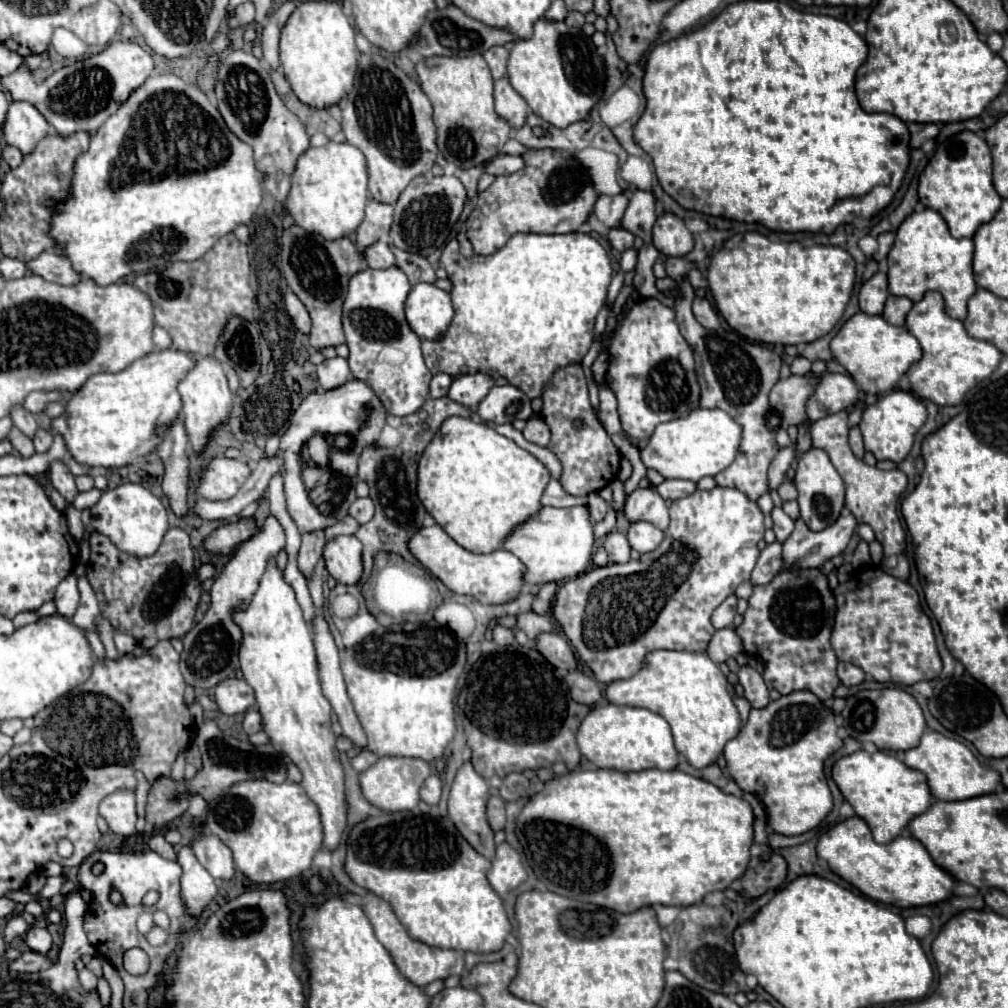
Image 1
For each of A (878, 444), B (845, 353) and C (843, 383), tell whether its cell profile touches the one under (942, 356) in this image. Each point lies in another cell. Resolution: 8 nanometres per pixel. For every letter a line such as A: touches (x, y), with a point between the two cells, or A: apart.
A: touches (916, 395)
B: touches (917, 342)
C: apart

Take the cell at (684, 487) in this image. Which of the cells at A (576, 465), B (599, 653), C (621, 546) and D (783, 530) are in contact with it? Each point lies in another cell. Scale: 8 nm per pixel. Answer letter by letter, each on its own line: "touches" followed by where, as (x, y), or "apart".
A: apart
B: touches (684, 496)
C: apart
D: apart

